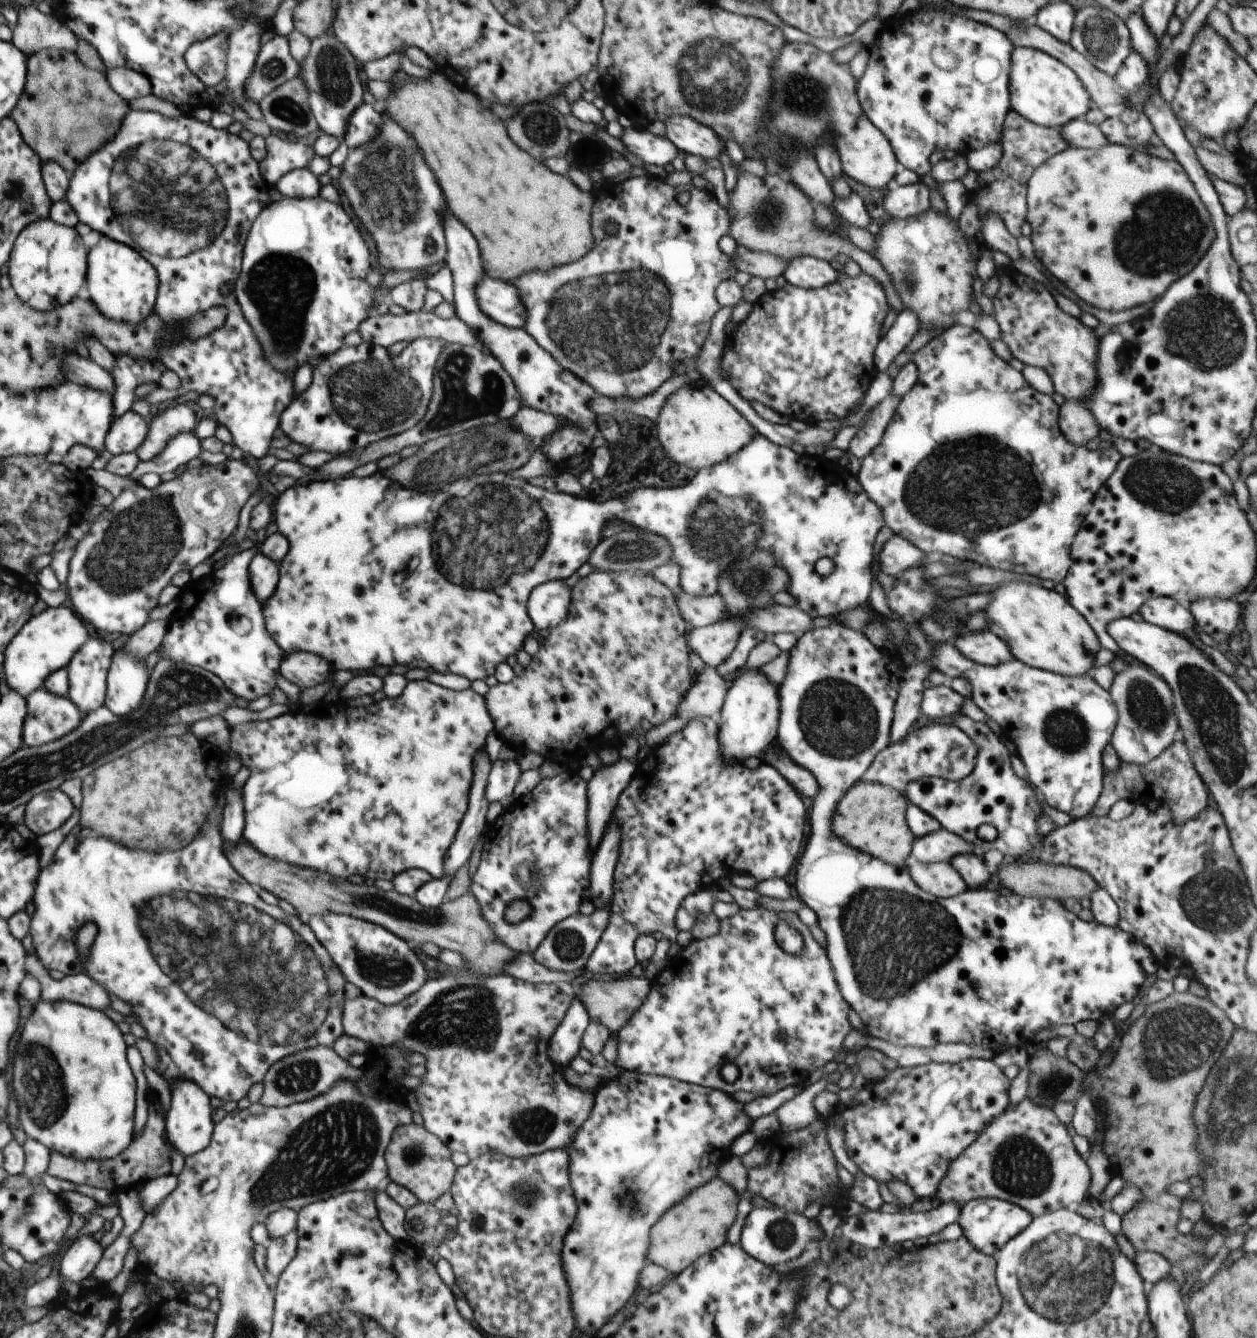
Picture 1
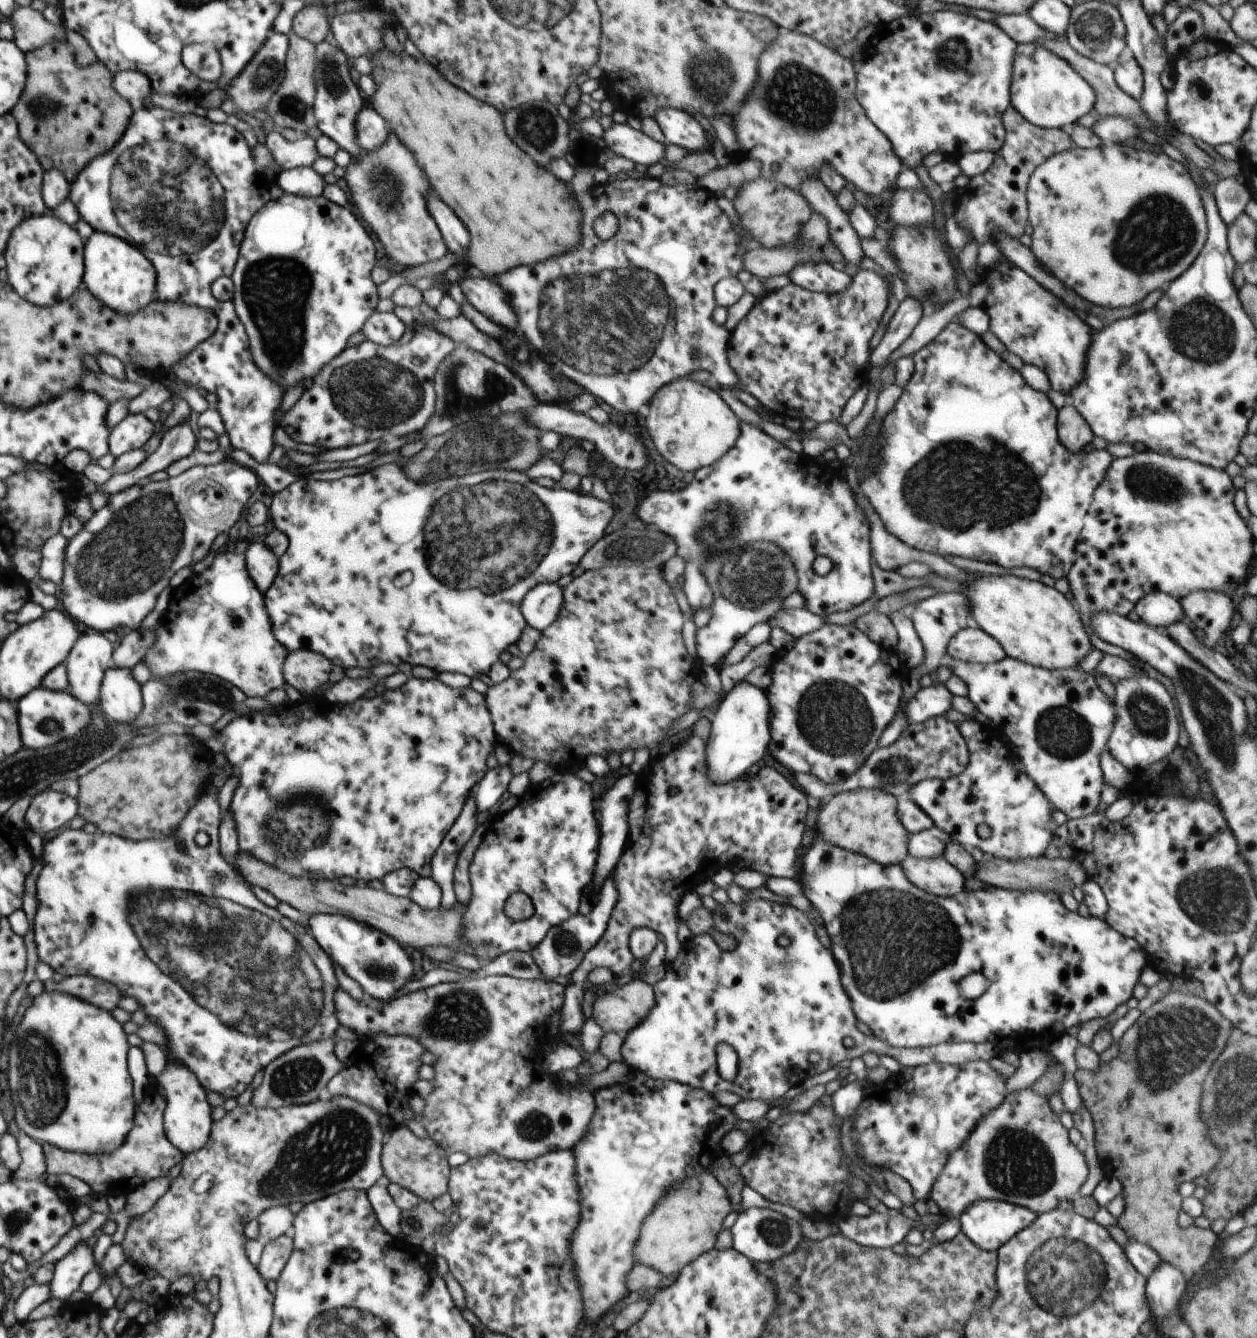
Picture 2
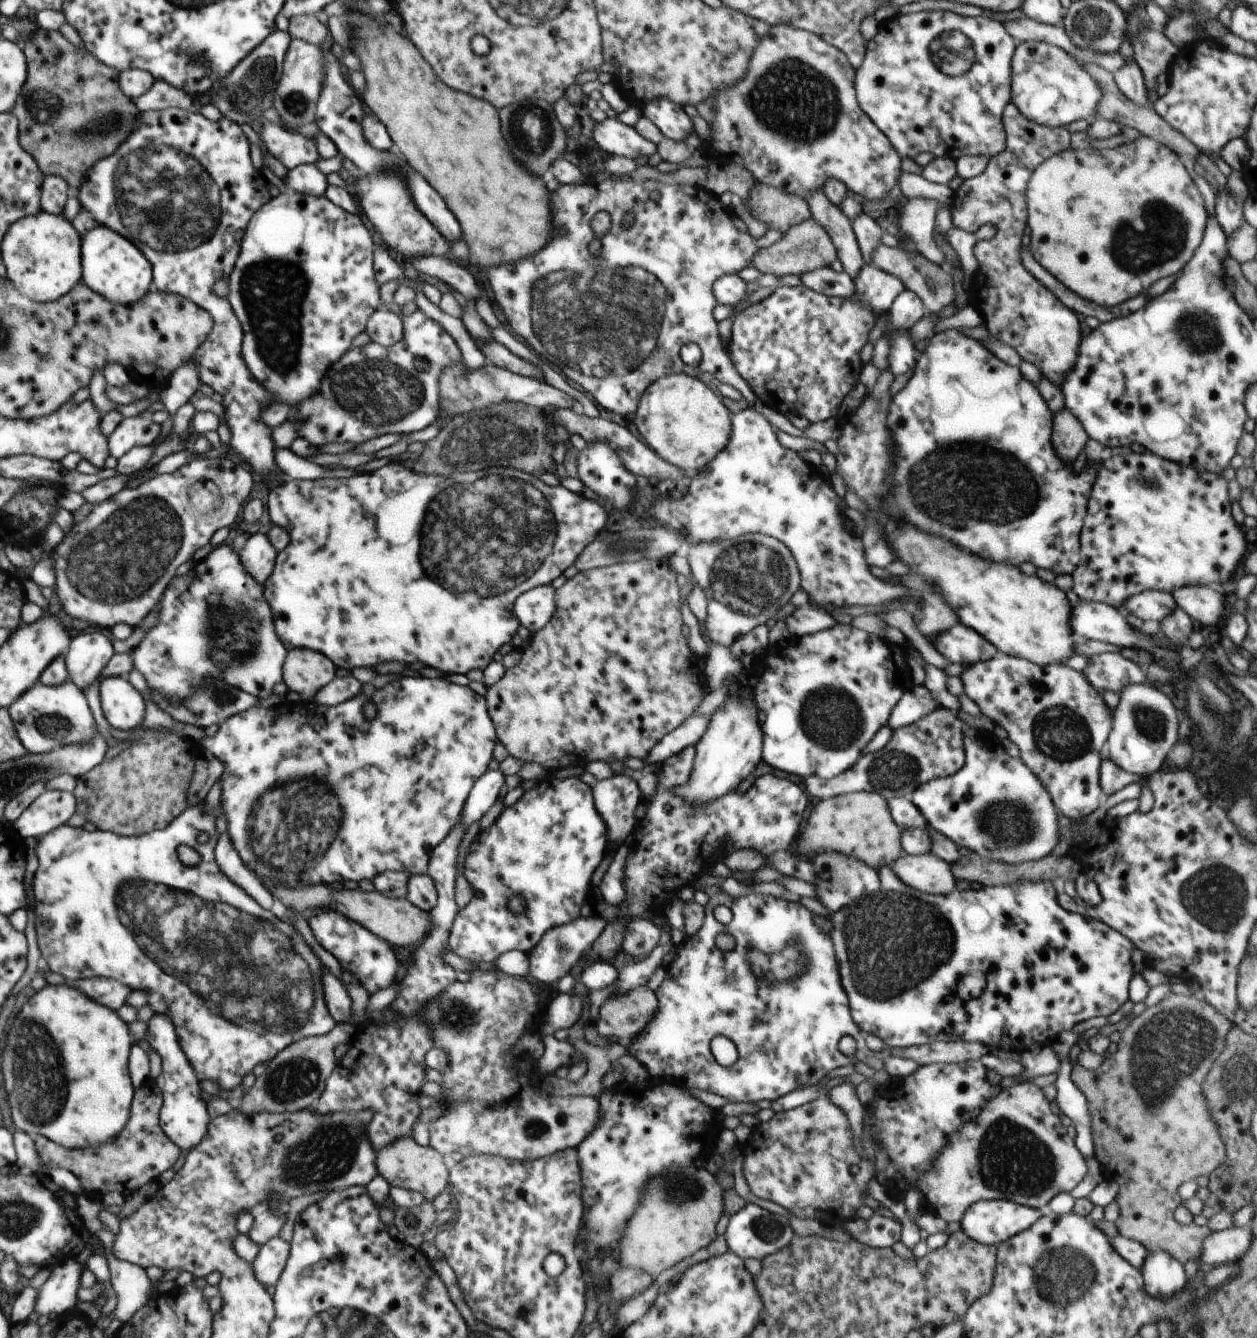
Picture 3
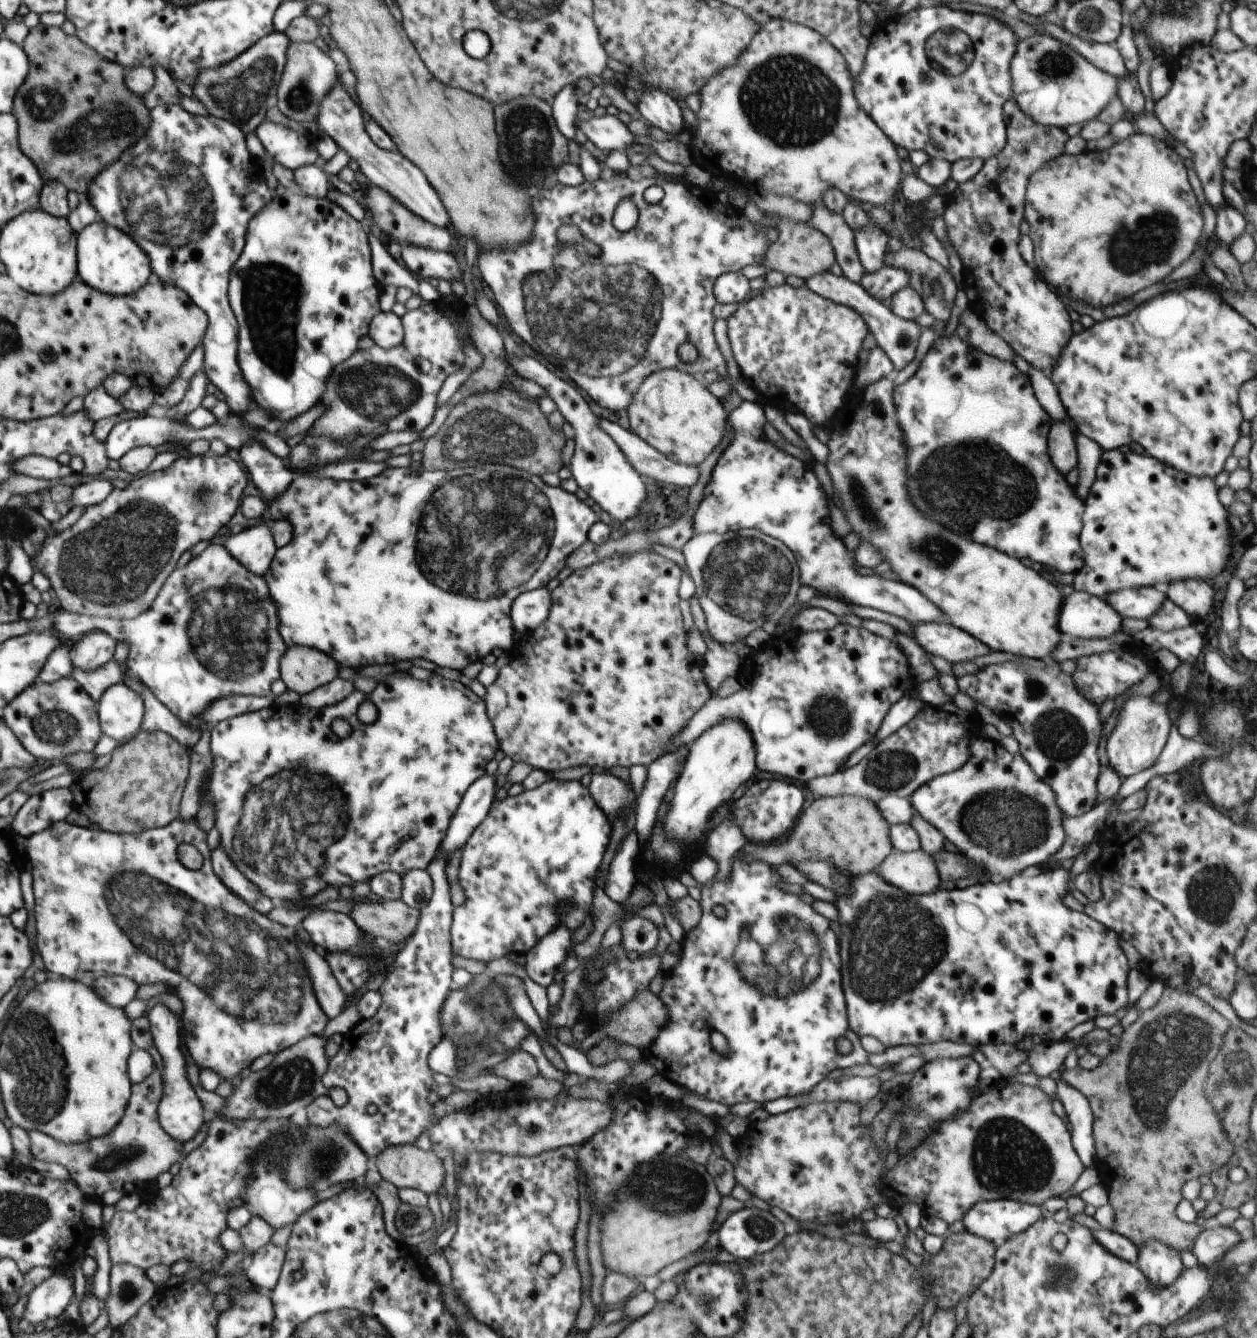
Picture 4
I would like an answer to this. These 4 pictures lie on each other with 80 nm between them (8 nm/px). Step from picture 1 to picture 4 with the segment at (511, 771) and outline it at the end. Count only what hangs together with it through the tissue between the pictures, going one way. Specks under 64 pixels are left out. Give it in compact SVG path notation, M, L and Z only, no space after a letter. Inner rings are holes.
M495 775L481 776L462 795L458 810L450 821L450 826L441 842L440 851L450 858L458 848L462 850L474 829L486 818L495 802Z

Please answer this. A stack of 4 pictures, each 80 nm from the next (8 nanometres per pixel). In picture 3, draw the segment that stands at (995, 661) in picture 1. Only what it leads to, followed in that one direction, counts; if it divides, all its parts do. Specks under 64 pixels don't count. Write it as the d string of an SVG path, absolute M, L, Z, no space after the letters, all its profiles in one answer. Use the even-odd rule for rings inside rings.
M960 624L938 635L938 638L935 637L932 646L946 658L948 663L958 662L963 666L989 661L998 652L986 638L980 638L980 634Z

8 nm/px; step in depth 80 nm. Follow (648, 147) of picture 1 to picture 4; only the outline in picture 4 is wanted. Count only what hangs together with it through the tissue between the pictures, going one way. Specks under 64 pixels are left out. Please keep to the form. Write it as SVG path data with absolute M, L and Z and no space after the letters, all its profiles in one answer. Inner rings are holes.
M594 116L588 122L576 118L575 126L578 132L586 134L587 138L600 150L627 152L631 147L634 148L635 135L630 133L628 125L622 123L618 117Z

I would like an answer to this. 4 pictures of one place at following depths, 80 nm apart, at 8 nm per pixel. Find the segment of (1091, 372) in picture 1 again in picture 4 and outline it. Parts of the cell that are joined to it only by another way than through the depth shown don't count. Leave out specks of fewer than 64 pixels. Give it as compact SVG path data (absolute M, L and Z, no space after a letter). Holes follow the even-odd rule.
M1012 98L1003 106L1007 124L1006 146L997 154L984 160L983 167L973 179L953 186L948 196L948 203L943 214L947 224L950 242L963 262L964 280L975 284L974 290L962 290L969 298L970 308L981 317L992 332L1005 340L1016 355L1021 356L1032 367L1048 372L1061 360L1065 346L1073 337L1070 309L1060 296L1046 284L1037 272L1028 266L1018 251L1020 224L1025 220L1025 194L1029 178L1046 161L1052 160L1065 152L1069 134L1062 128L1047 127L1034 122L1022 112L1018 103ZM982 224L990 224L992 232L982 234Z

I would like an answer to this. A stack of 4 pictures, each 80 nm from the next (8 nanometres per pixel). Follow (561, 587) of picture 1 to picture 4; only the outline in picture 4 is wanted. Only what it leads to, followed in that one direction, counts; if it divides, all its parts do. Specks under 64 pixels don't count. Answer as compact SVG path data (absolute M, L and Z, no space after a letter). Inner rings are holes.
M546 587L519 594L510 611L516 632L530 634L548 618L552 604L551 592Z

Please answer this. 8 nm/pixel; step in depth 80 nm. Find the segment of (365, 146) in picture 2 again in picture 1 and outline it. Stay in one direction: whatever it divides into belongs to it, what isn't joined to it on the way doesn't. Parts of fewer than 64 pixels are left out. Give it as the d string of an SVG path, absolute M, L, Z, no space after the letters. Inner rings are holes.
M362 102L350 115L346 125L346 132L342 140L348 145L349 149L359 147L377 135L378 126L382 122L379 106Z

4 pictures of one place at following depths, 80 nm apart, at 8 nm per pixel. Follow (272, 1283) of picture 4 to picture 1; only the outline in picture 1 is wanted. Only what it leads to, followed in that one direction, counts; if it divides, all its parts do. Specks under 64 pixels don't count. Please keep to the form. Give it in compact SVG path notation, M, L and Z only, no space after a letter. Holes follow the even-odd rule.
M296 1230L271 1240L266 1249L266 1268L272 1276L280 1276L293 1261L298 1250L299 1236Z

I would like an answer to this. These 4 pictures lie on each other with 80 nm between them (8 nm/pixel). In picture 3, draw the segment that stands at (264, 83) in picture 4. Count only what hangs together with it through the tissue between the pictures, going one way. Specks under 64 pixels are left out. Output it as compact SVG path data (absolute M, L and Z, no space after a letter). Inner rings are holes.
M274 31L269 34L254 50L208 91L212 92L212 104L221 114L232 122L250 123L256 118L263 118L262 113L273 106L273 98L279 78L283 78L283 60L288 50L291 36L288 31Z

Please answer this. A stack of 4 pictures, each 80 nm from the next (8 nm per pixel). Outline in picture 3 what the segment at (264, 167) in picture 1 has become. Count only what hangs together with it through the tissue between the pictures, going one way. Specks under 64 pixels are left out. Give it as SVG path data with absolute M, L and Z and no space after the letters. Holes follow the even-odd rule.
M268 120L263 124L262 140L266 144L267 152L287 169L315 164L321 157L314 139L307 138L296 130L271 124Z

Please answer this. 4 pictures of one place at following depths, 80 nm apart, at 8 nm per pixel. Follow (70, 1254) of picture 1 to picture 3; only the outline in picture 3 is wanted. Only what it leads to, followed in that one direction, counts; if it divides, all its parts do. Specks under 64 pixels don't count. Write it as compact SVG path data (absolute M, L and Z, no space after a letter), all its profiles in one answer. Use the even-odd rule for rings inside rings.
M75 1256L66 1257L61 1264L58 1261L58 1264L52 1268L49 1279L38 1289L39 1294L33 1318L45 1320L52 1312L60 1316L62 1313L74 1309L77 1306L76 1293L80 1287L80 1277L84 1270L86 1270L86 1263L83 1269L82 1263Z

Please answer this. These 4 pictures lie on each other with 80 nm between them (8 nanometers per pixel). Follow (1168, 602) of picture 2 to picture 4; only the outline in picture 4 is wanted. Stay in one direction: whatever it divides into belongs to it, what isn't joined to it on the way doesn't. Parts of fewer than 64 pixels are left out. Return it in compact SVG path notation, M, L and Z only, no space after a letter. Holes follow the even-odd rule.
M1138 587L1109 594L1106 602L1123 618L1144 618L1148 621L1161 609L1166 599L1167 594L1158 591L1155 587Z

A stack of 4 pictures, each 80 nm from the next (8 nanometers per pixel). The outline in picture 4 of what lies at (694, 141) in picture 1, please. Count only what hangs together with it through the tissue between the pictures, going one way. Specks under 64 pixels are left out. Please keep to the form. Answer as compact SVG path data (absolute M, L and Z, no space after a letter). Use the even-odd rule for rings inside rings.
M642 90L638 93L638 100L636 106L648 125L658 126L664 132L676 135L686 129L682 109L667 92Z

